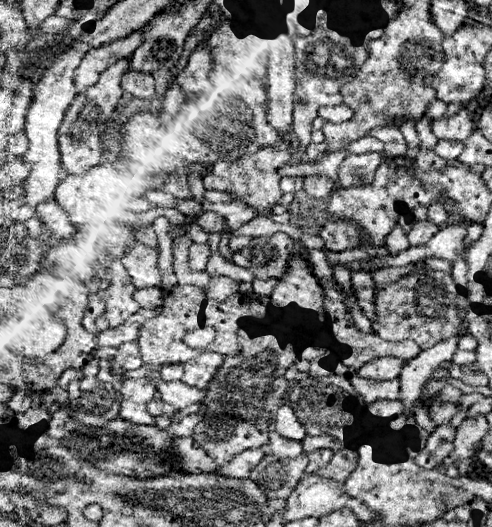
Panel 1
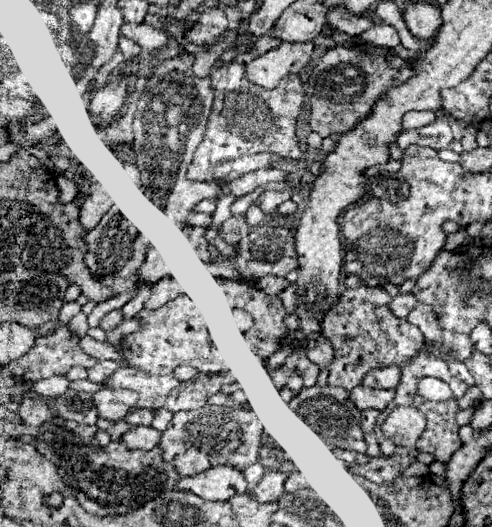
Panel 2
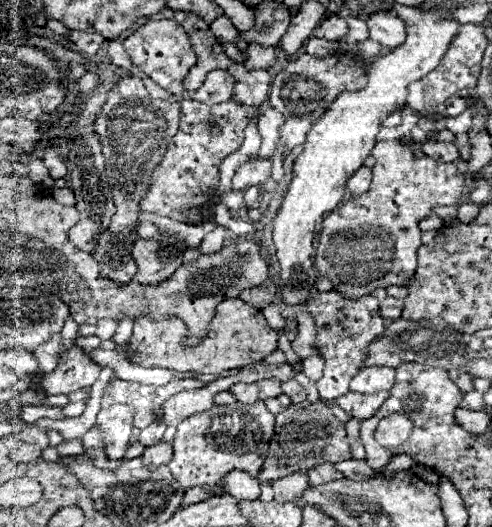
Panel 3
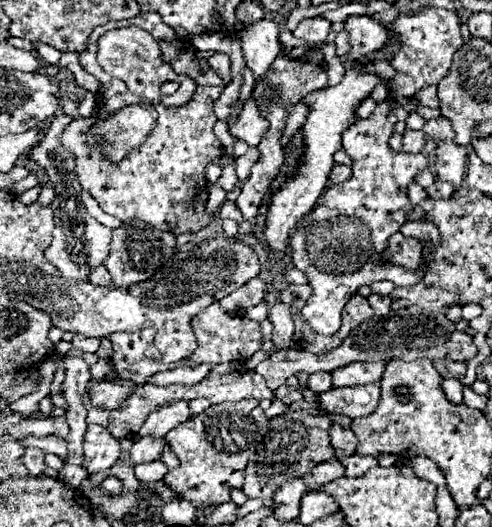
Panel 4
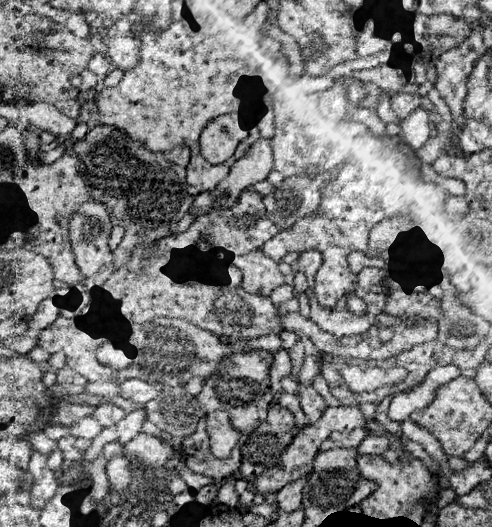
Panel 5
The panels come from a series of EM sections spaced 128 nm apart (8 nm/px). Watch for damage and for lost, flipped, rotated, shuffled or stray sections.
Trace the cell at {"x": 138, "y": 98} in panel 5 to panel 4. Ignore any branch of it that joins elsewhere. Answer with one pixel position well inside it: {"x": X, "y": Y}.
{"x": 163, "y": 184}

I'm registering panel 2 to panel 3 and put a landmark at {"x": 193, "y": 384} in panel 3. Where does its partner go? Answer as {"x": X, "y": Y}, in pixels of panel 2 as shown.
{"x": 185, "y": 383}

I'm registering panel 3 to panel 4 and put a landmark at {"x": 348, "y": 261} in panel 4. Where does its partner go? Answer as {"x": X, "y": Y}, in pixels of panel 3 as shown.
{"x": 367, "y": 268}

